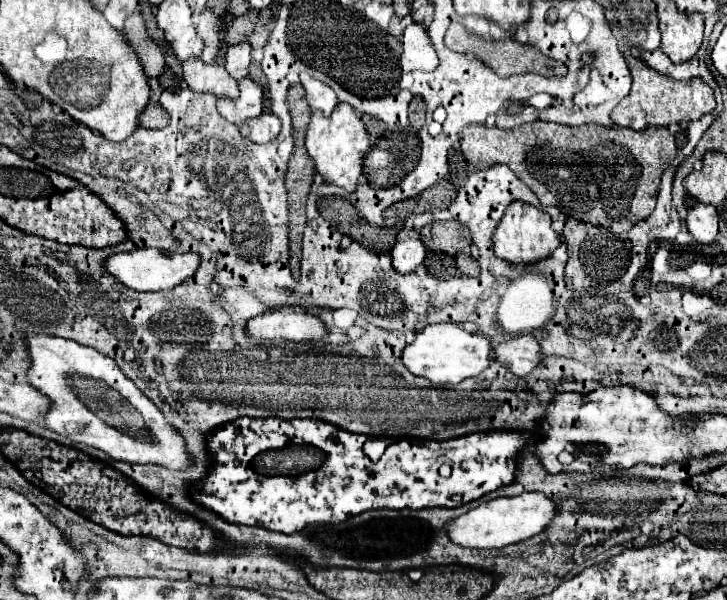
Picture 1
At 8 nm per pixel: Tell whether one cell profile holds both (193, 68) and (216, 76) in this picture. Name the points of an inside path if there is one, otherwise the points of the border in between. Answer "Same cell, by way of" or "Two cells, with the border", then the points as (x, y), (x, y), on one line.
Same cell, by way of (205, 73)

